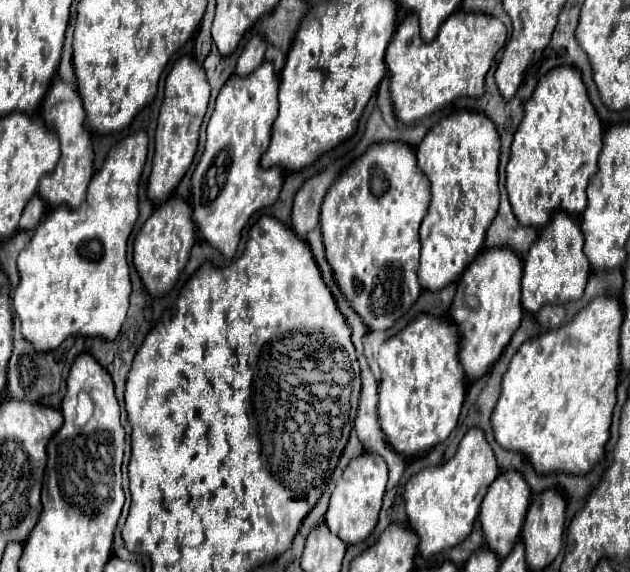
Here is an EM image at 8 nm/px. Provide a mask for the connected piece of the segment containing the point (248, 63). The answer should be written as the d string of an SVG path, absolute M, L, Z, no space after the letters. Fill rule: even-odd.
M255 35L249 39L249 43L245 45L243 53L237 59L237 67L235 67L235 75L245 77L249 73L253 73L261 63L263 63L263 55L265 55L265 39L261 35Z

